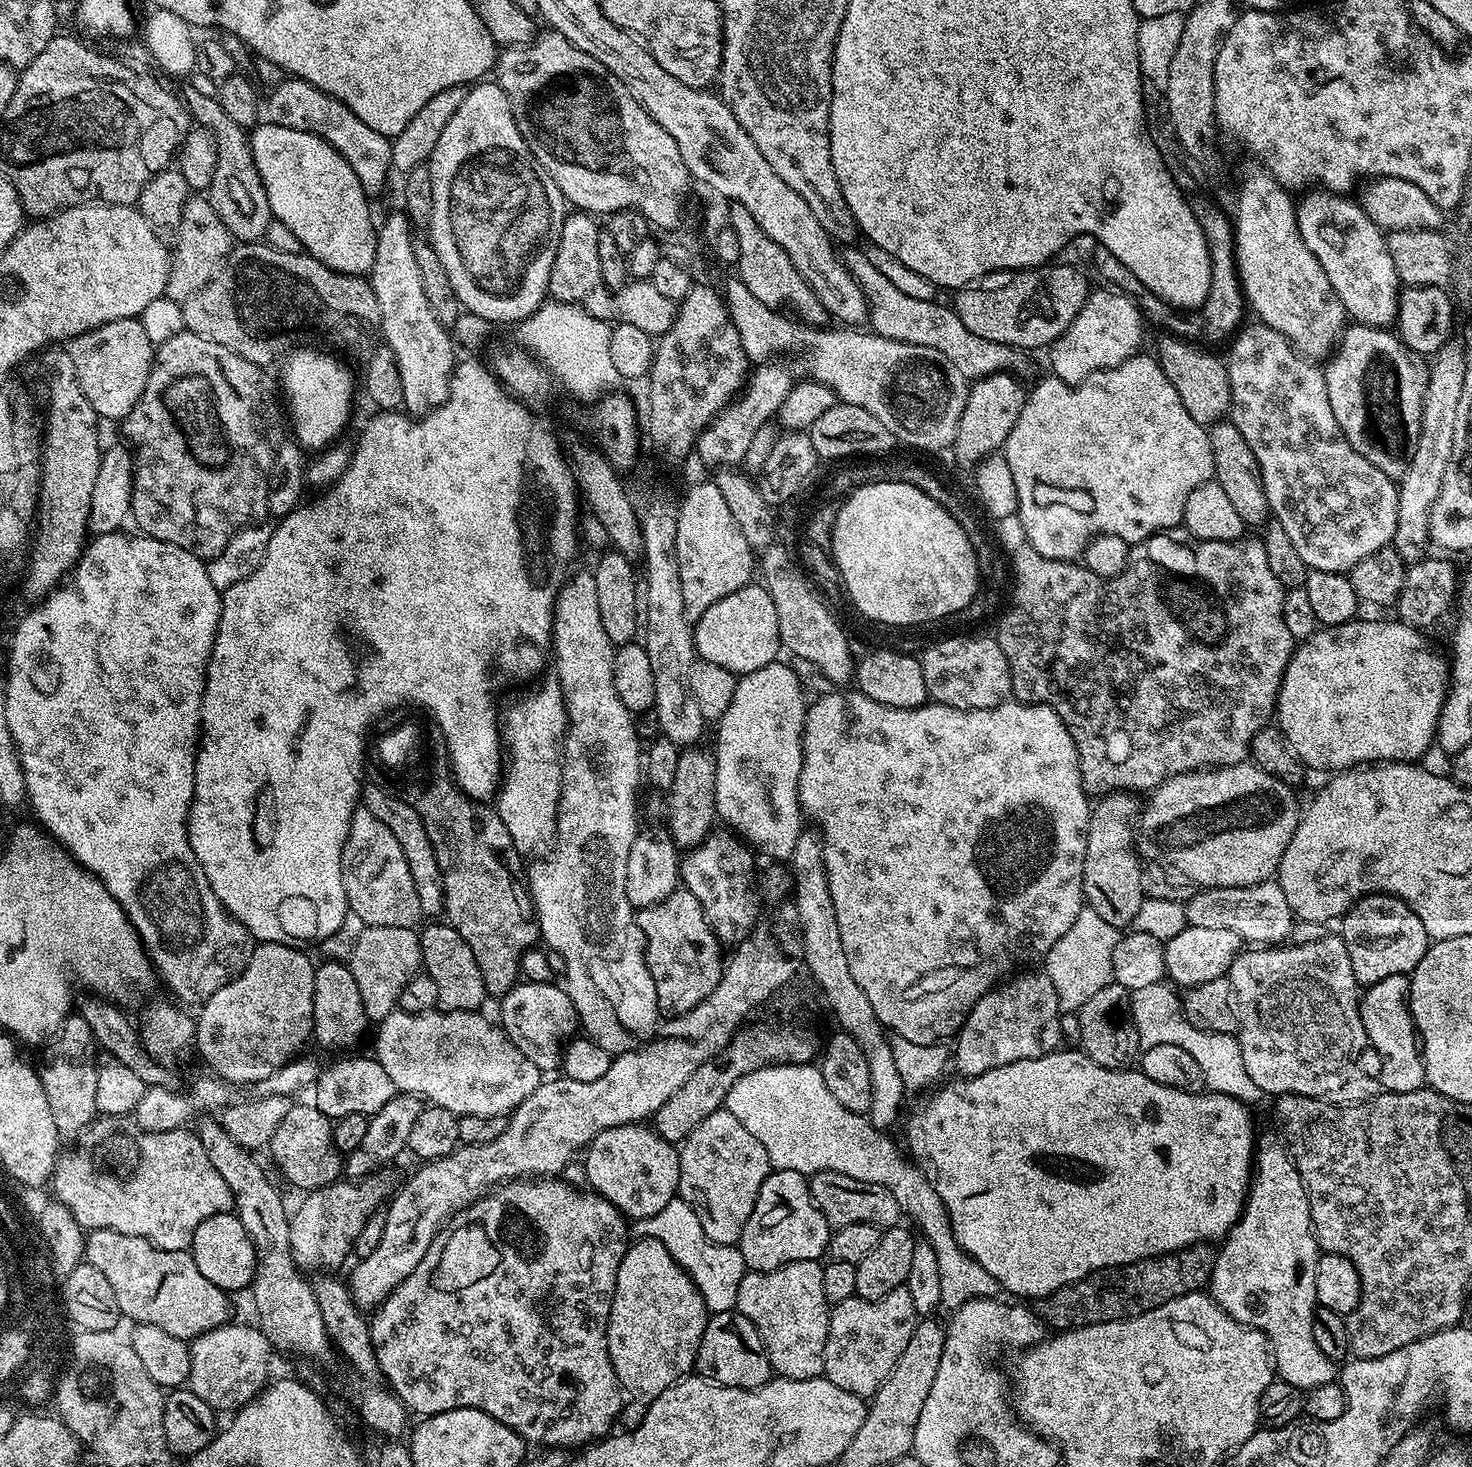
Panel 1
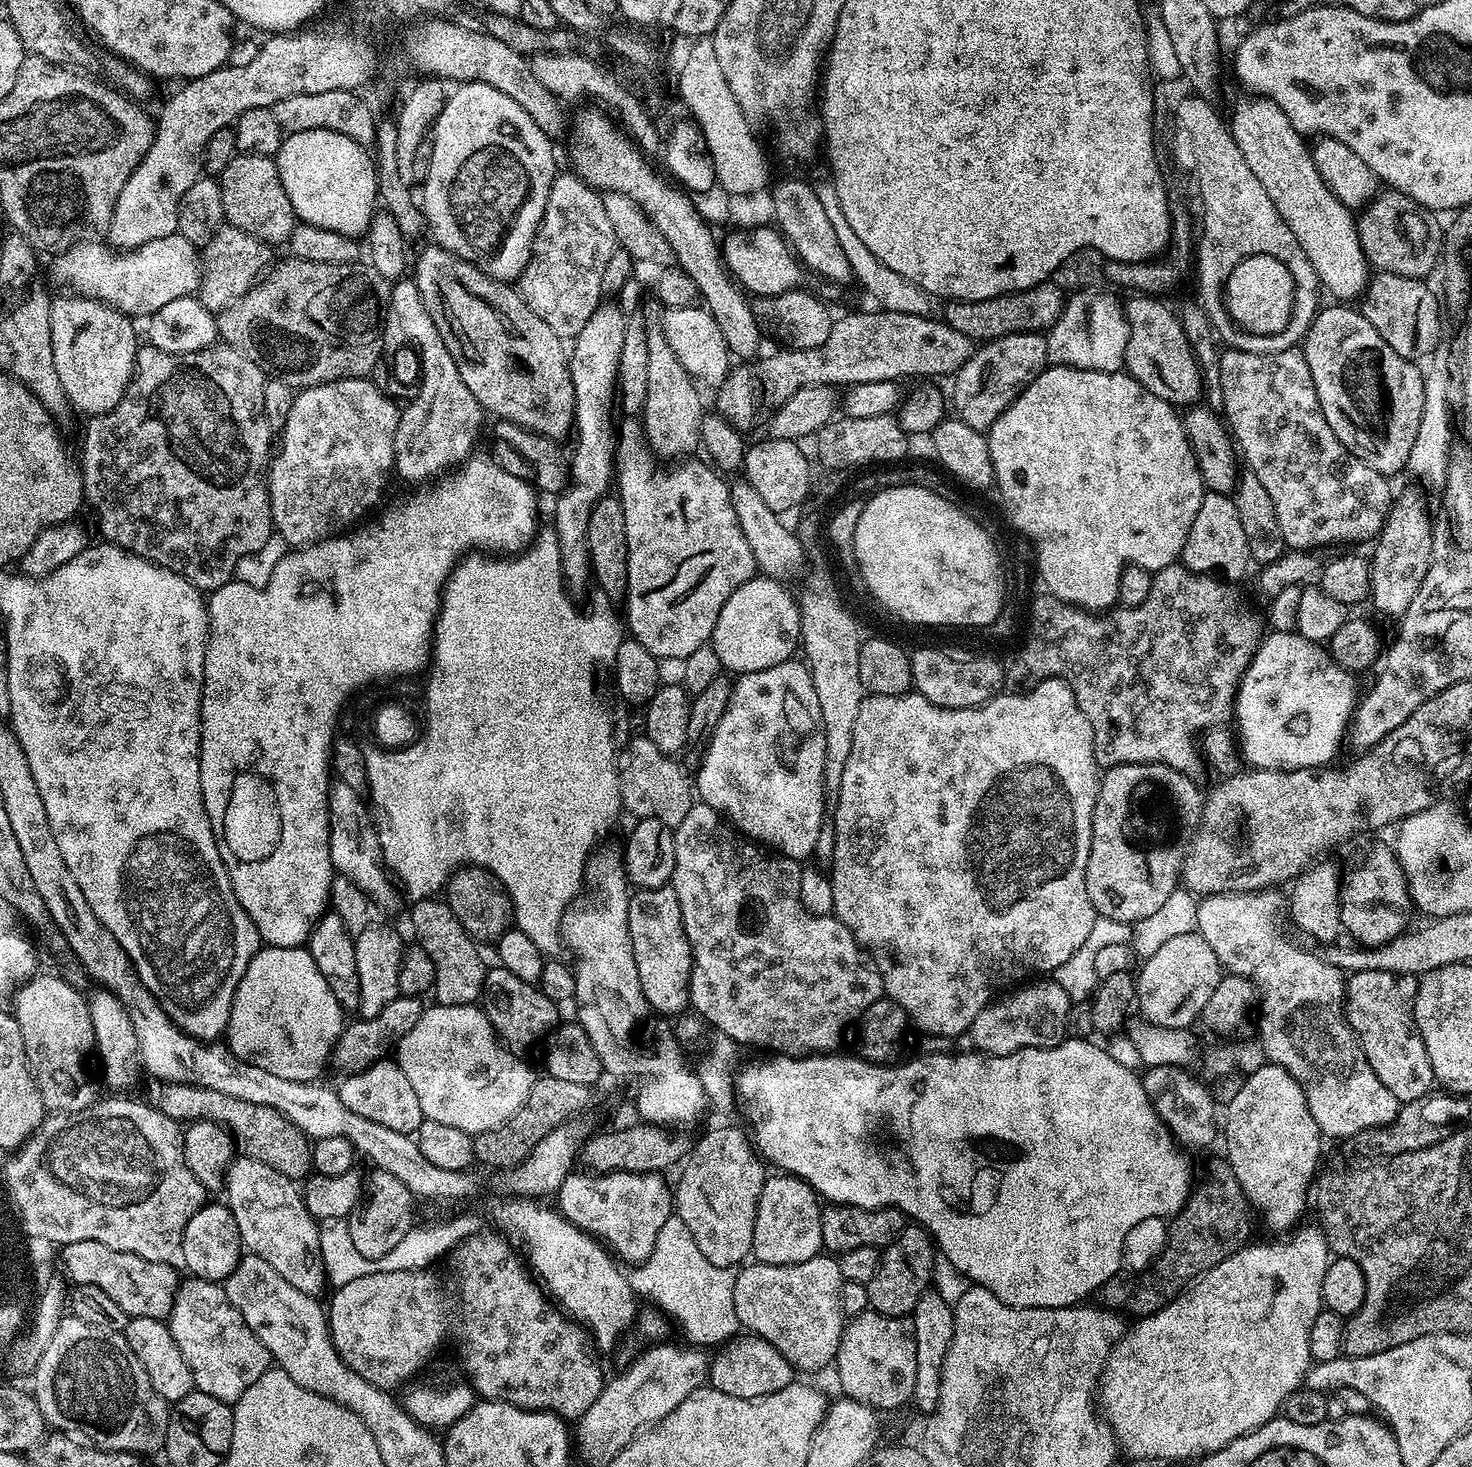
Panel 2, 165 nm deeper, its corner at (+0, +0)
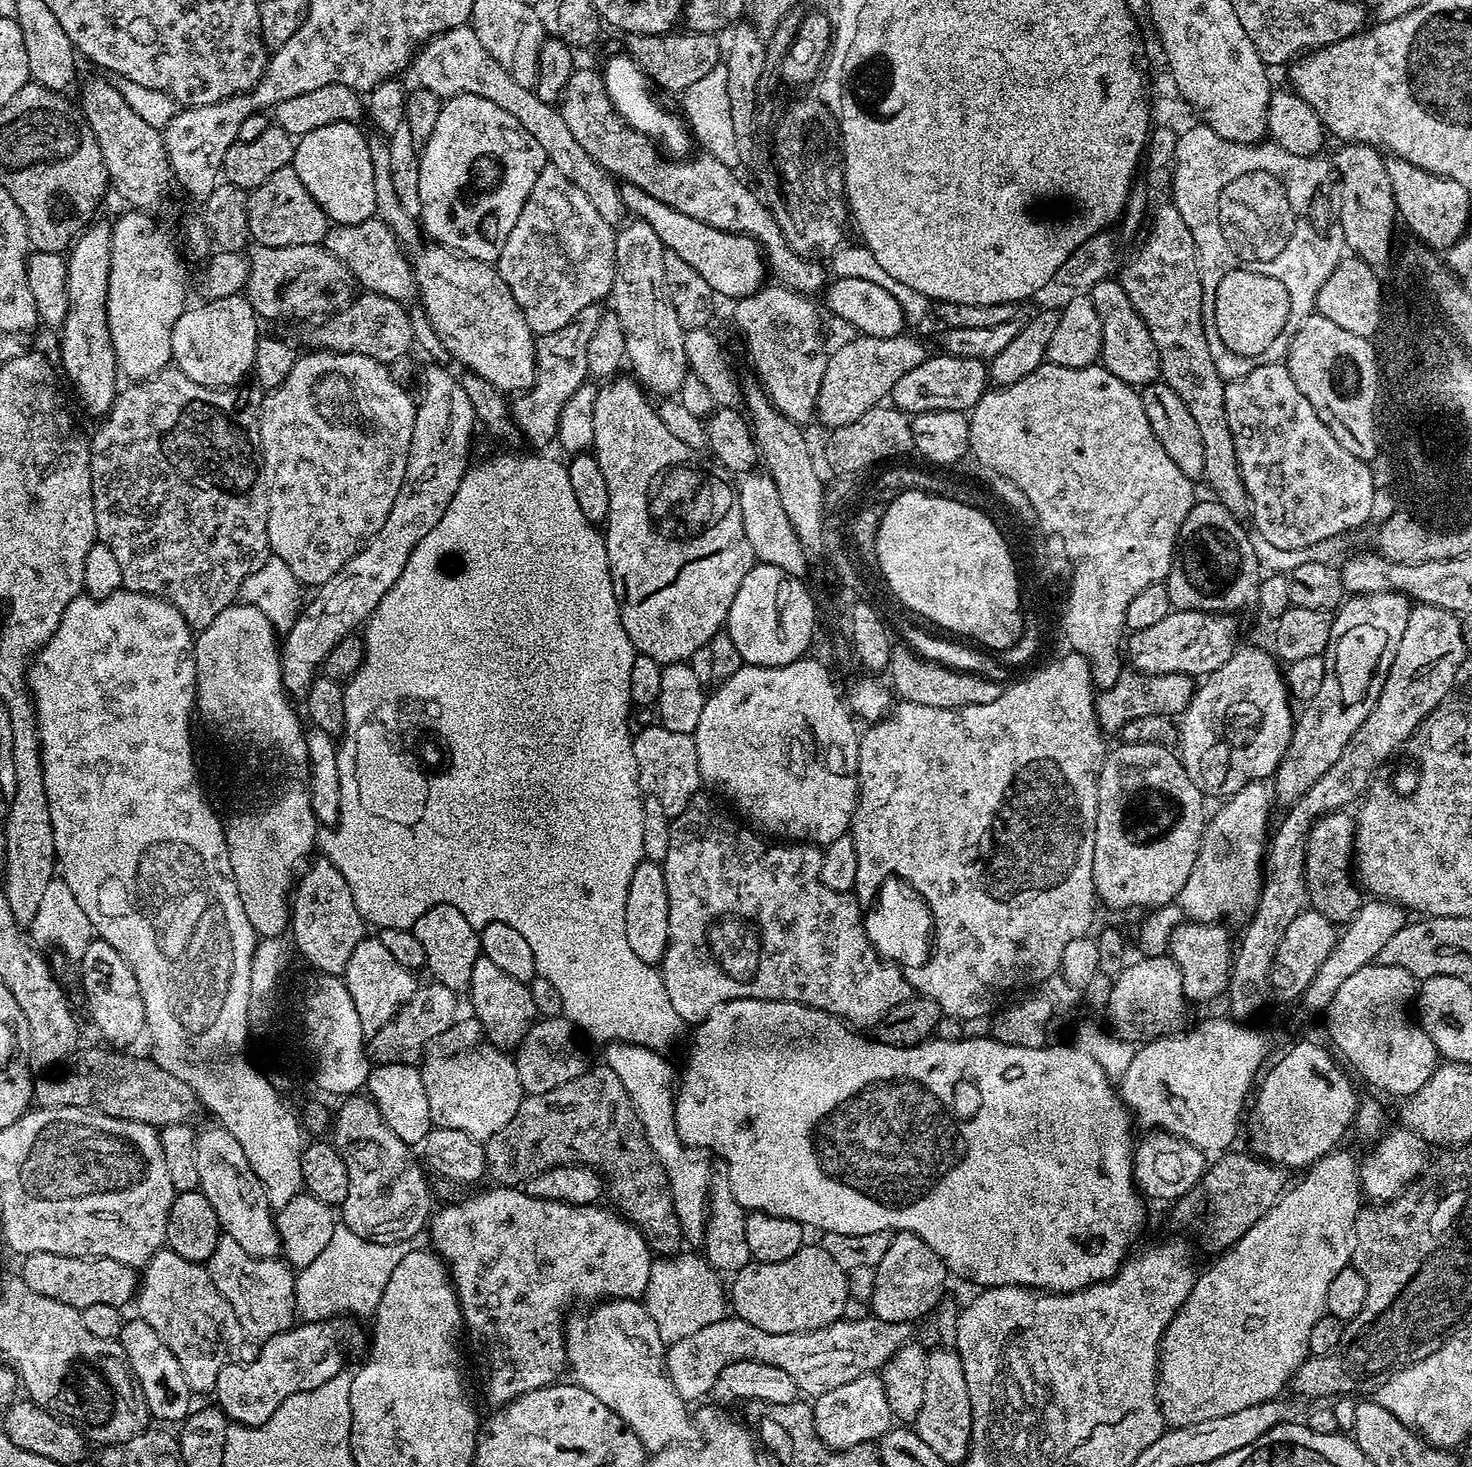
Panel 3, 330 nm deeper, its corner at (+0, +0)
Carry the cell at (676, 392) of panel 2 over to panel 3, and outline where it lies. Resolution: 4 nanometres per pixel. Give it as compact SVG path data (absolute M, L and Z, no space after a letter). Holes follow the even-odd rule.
M633 219L617 231L616 280L610 293L610 308L621 319L626 360L629 365L632 363L635 379L649 393L676 394L690 369L684 349L686 330L678 322L678 314L674 314L668 293L661 287L664 283L665 251L664 243L654 230L650 230L650 226L646 226L646 222Z

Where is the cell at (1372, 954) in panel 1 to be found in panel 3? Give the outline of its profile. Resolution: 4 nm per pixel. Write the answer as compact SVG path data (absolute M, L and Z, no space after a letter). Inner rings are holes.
M1341 810L1320 817L1308 836L1308 846L1304 850L1304 877L1308 879L1308 899L1311 907L1337 926L1347 925L1348 921L1353 920L1362 903L1362 895L1360 896L1355 882L1352 881L1356 821L1351 815L1348 817L1348 814Z

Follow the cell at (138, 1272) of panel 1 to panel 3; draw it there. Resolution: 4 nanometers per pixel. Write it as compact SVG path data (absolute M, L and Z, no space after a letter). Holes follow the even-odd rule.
M29 1252L19 1265L19 1272L24 1277L26 1286L38 1294L46 1294L46 1298L54 1298L71 1308L94 1306L97 1302L106 1302L106 1306L123 1309L124 1304L133 1303L138 1292L138 1272L129 1264L114 1262L105 1256L59 1256L49 1252Z

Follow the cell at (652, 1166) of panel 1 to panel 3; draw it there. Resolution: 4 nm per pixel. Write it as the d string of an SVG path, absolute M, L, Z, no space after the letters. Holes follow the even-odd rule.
M492 1186L489 1192L472 1196L461 1204L448 1204L440 1213L437 1211L430 1220L430 1240L450 1267L460 1304L468 1304L468 1308L472 1308L476 1300L488 1300L492 1280L496 1280L500 1268L524 1268L524 1272L532 1272L536 1264L556 1268L560 1276L572 1276L576 1288L596 1292L600 1298L612 1298L616 1292L638 1292L643 1297L651 1281L654 1253L643 1232L631 1220L619 1211L600 1207L539 1200L516 1186Z

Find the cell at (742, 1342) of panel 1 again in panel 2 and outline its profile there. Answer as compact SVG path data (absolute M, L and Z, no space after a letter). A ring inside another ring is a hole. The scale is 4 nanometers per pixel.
M740 1334L720 1344L711 1353L707 1383L722 1390L722 1394L734 1394L734 1398L758 1398L792 1384L792 1372L794 1366L782 1358L782 1354L778 1354L770 1342L755 1334Z

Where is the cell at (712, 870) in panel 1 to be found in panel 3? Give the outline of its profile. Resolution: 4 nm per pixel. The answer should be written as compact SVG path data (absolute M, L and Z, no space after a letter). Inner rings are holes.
M704 794L693 796L692 801L686 806L686 810L682 810L682 814L671 817L670 823L672 825L672 829L670 830L670 850L666 850L666 858L662 862L664 877L666 878L666 894L668 895L668 905L670 906L670 934L668 935L668 949L666 950L666 954L662 961L662 975L664 977L664 985L666 986L666 994L670 994L670 1002L674 1006L674 1010L678 1010L678 1014L683 1018L685 1025L699 1026L699 1024L701 1024L701 1022L704 1021L719 1004L728 1004L732 1000L789 1000L795 1004L804 1004L807 1008L817 1008L823 1012L830 1013L832 1016L839 1016L852 1026L860 1026L856 1024L869 1024L869 1026L875 1026L883 1020L884 1015L889 1012L891 1008L896 1008L898 1005L903 1004L905 1000L913 995L914 989L912 985L908 983L905 973L901 971L896 964L885 962L881 959L879 953L876 952L871 942L869 942L867 934L864 933L862 910L860 912L861 905L857 903L855 899L846 899L845 893L830 890L820 881L822 852L819 847L813 846L807 842L769 842L767 839L764 839L765 841L759 840L759 838L755 836L757 833L753 831L751 827L748 827L749 829L743 828L738 821L731 820L731 818L728 817L714 801L707 800L707 798L704 797Z

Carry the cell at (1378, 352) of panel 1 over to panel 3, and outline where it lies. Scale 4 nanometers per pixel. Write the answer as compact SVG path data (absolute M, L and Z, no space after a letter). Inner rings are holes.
M1314 314L1305 322L1302 330L1298 330L1298 334L1292 338L1292 345L1289 346L1286 353L1286 363L1294 382L1298 386L1298 390L1302 390L1306 402L1310 402L1310 406L1314 406L1318 418L1322 418L1322 422L1330 430L1330 434L1334 434L1334 438L1338 438L1338 442L1346 450L1350 450L1350 454L1354 454L1359 460L1371 462L1378 451L1378 439L1376 440L1376 432L1378 434L1378 402L1376 406L1376 399L1382 396L1382 360L1378 355L1377 345L1371 339L1359 337L1358 334L1352 334L1349 330L1342 329L1337 323L1332 322L1330 318Z

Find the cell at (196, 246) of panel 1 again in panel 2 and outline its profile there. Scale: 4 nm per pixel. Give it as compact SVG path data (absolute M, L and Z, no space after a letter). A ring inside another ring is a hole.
M222 226L212 235L212 241L202 248L198 293L200 304L206 306L206 310L218 314L223 308L229 308L239 296L245 296L269 267L268 252L269 245L261 240L256 240L237 228Z

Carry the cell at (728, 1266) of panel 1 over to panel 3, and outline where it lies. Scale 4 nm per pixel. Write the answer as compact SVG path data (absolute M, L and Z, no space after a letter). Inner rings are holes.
M678 1252L653 1263L651 1281L642 1298L645 1308L658 1326L659 1337L666 1346L677 1344L695 1331L725 1319L728 1312L728 1294L719 1280L719 1273L699 1253Z

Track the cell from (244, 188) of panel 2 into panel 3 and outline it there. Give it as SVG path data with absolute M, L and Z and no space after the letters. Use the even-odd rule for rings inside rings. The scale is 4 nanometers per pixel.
M290 166L282 170L274 170L274 174L270 174L270 178L266 178L266 182L262 182L262 186L248 192L248 234L257 244L275 248L302 246L303 244L323 245L324 235L328 233L329 227L328 215L324 213L322 206L318 206L318 202L314 202L310 190L306 190L306 186L302 186L302 178L298 178L298 174Z

